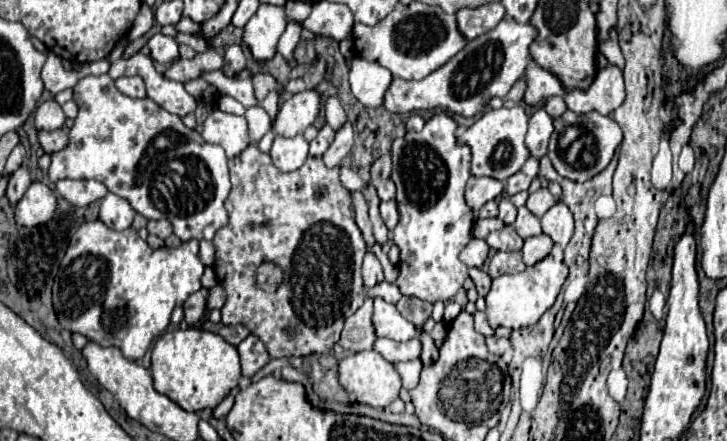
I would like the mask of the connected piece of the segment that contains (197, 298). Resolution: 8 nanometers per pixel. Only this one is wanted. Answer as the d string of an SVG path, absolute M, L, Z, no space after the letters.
M205 288L197 290L195 294L191 294L185 300L185 304L183 304L183 308L185 308L185 320L189 324L195 324L195 322L199 322L203 318L203 314L205 314L205 302L207 302L207 290Z

